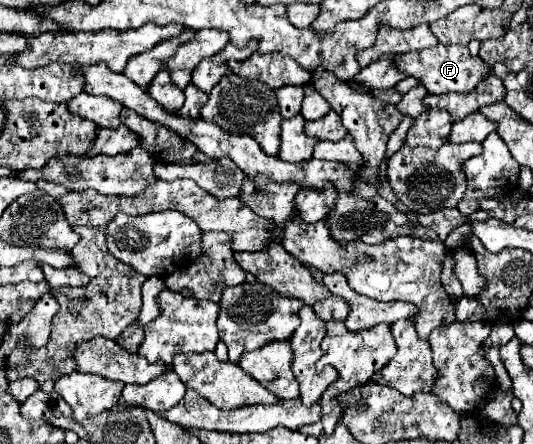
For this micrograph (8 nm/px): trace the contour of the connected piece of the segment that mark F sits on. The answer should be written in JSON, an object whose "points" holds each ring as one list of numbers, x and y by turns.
{"points":[[443,44,429,48,429,50,415,50,407,52,403,56,397,56,395,64,399,70,403,70,407,76,417,78,423,86,427,86,429,94,447,94,447,92,471,92,481,80,487,78,491,68,481,60,473,58,467,50,467,46,455,46,447,48]]}

